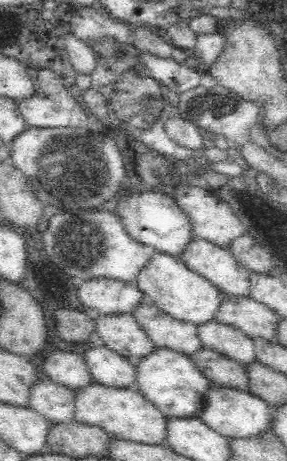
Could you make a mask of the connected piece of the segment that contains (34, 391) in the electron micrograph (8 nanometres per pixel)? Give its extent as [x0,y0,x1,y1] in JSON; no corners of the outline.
[28,379,75,425]

